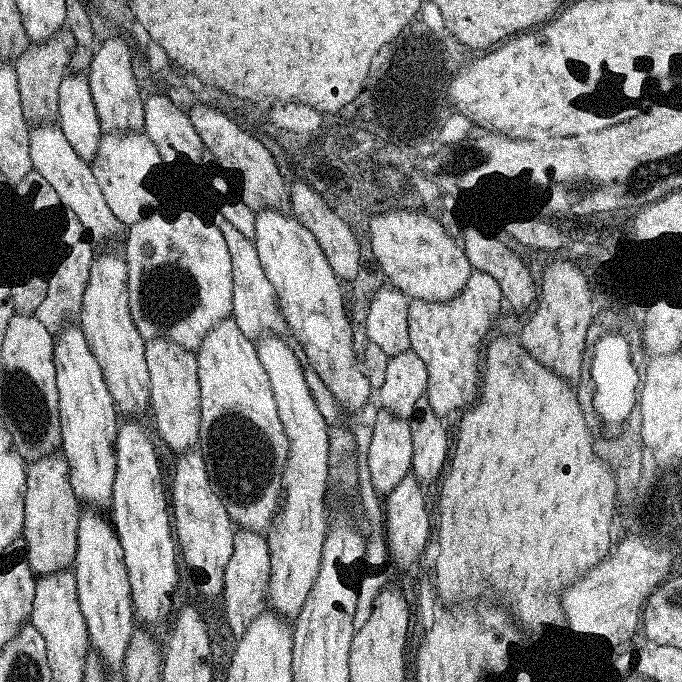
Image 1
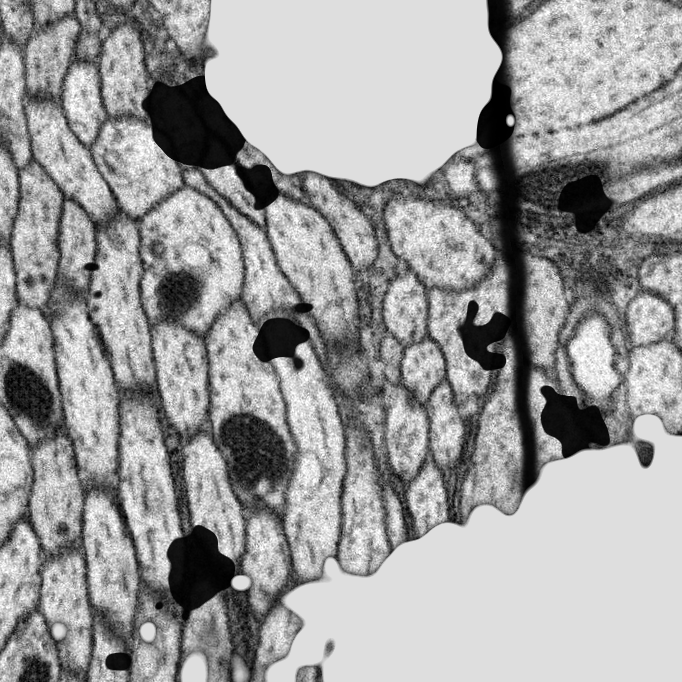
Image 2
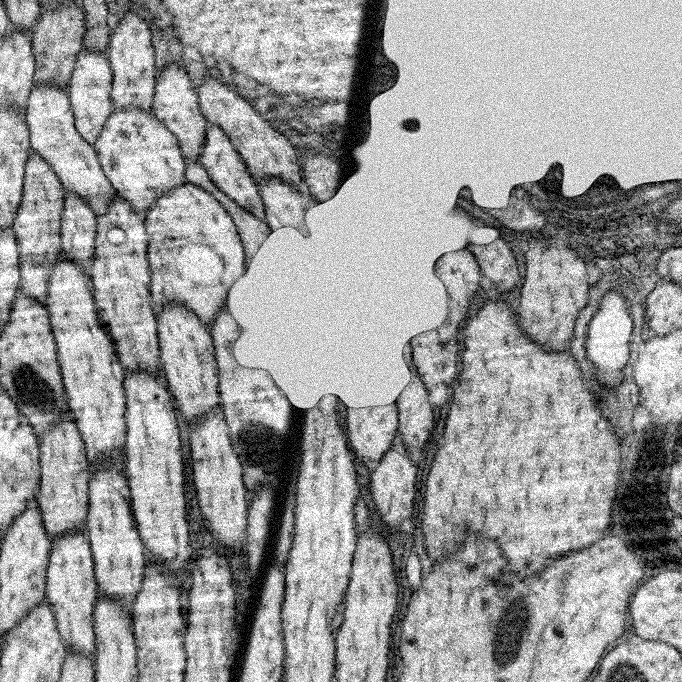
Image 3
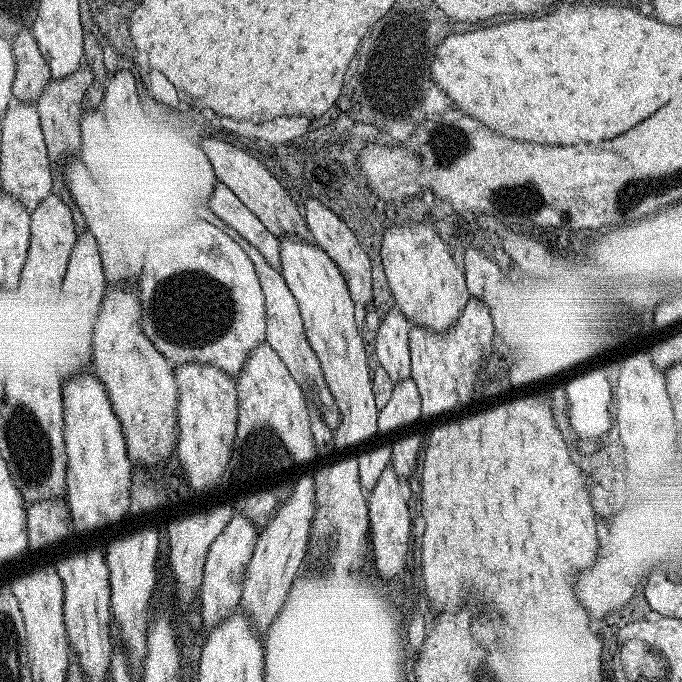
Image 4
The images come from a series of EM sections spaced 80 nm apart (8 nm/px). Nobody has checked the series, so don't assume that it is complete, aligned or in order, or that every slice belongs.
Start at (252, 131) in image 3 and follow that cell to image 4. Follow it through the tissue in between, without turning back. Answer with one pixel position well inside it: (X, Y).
(249, 181)

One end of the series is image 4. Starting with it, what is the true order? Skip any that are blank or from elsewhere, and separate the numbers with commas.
4, 1, 2, 3

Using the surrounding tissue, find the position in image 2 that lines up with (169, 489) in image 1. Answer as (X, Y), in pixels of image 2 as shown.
(180, 489)

